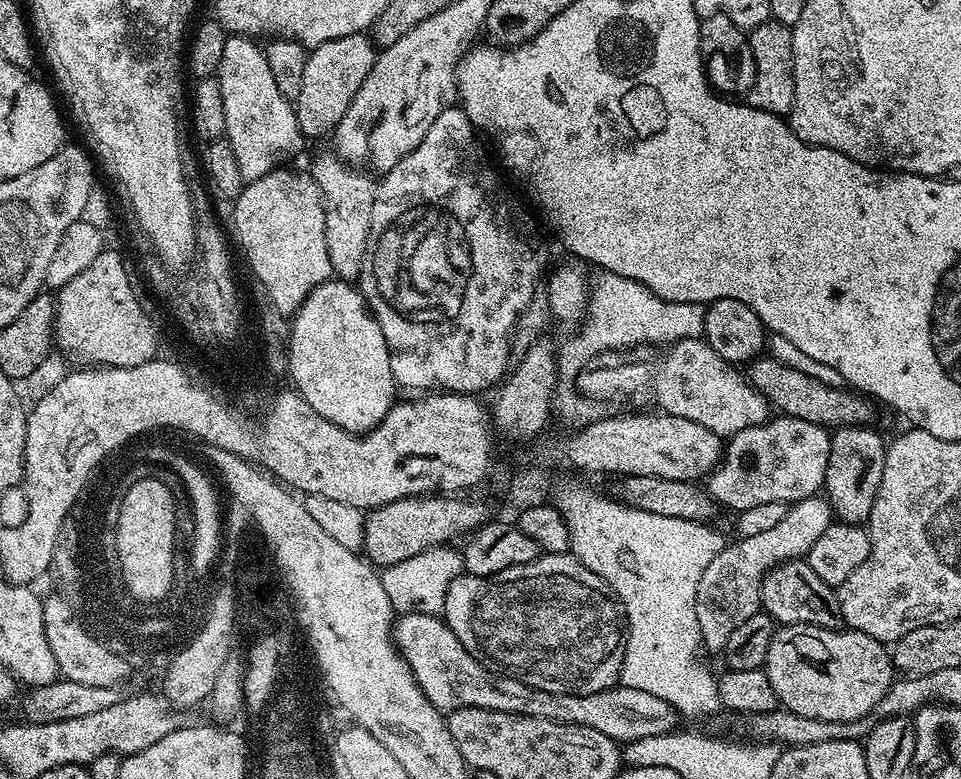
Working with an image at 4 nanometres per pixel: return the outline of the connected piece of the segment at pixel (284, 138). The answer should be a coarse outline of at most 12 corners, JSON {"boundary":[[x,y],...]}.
{"boundary":[[229,35],[218,73],[245,182],[303,150],[296,109],[255,39]]}

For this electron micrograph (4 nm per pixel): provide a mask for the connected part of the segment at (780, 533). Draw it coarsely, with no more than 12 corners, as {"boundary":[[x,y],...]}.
{"boundary":[[823,495],[725,543],[696,584],[698,640],[723,653],[761,611],[764,576],[834,523]]}

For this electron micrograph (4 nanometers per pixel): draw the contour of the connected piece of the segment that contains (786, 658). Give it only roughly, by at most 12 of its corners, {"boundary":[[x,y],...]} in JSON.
{"boundary":[[777,627],[766,671],[802,718],[849,724],[894,682],[864,632]]}

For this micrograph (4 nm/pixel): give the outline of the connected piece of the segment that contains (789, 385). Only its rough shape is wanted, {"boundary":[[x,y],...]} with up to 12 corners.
{"boundary":[[764,354],[747,378],[777,413],[829,430],[873,423],[873,401]]}

